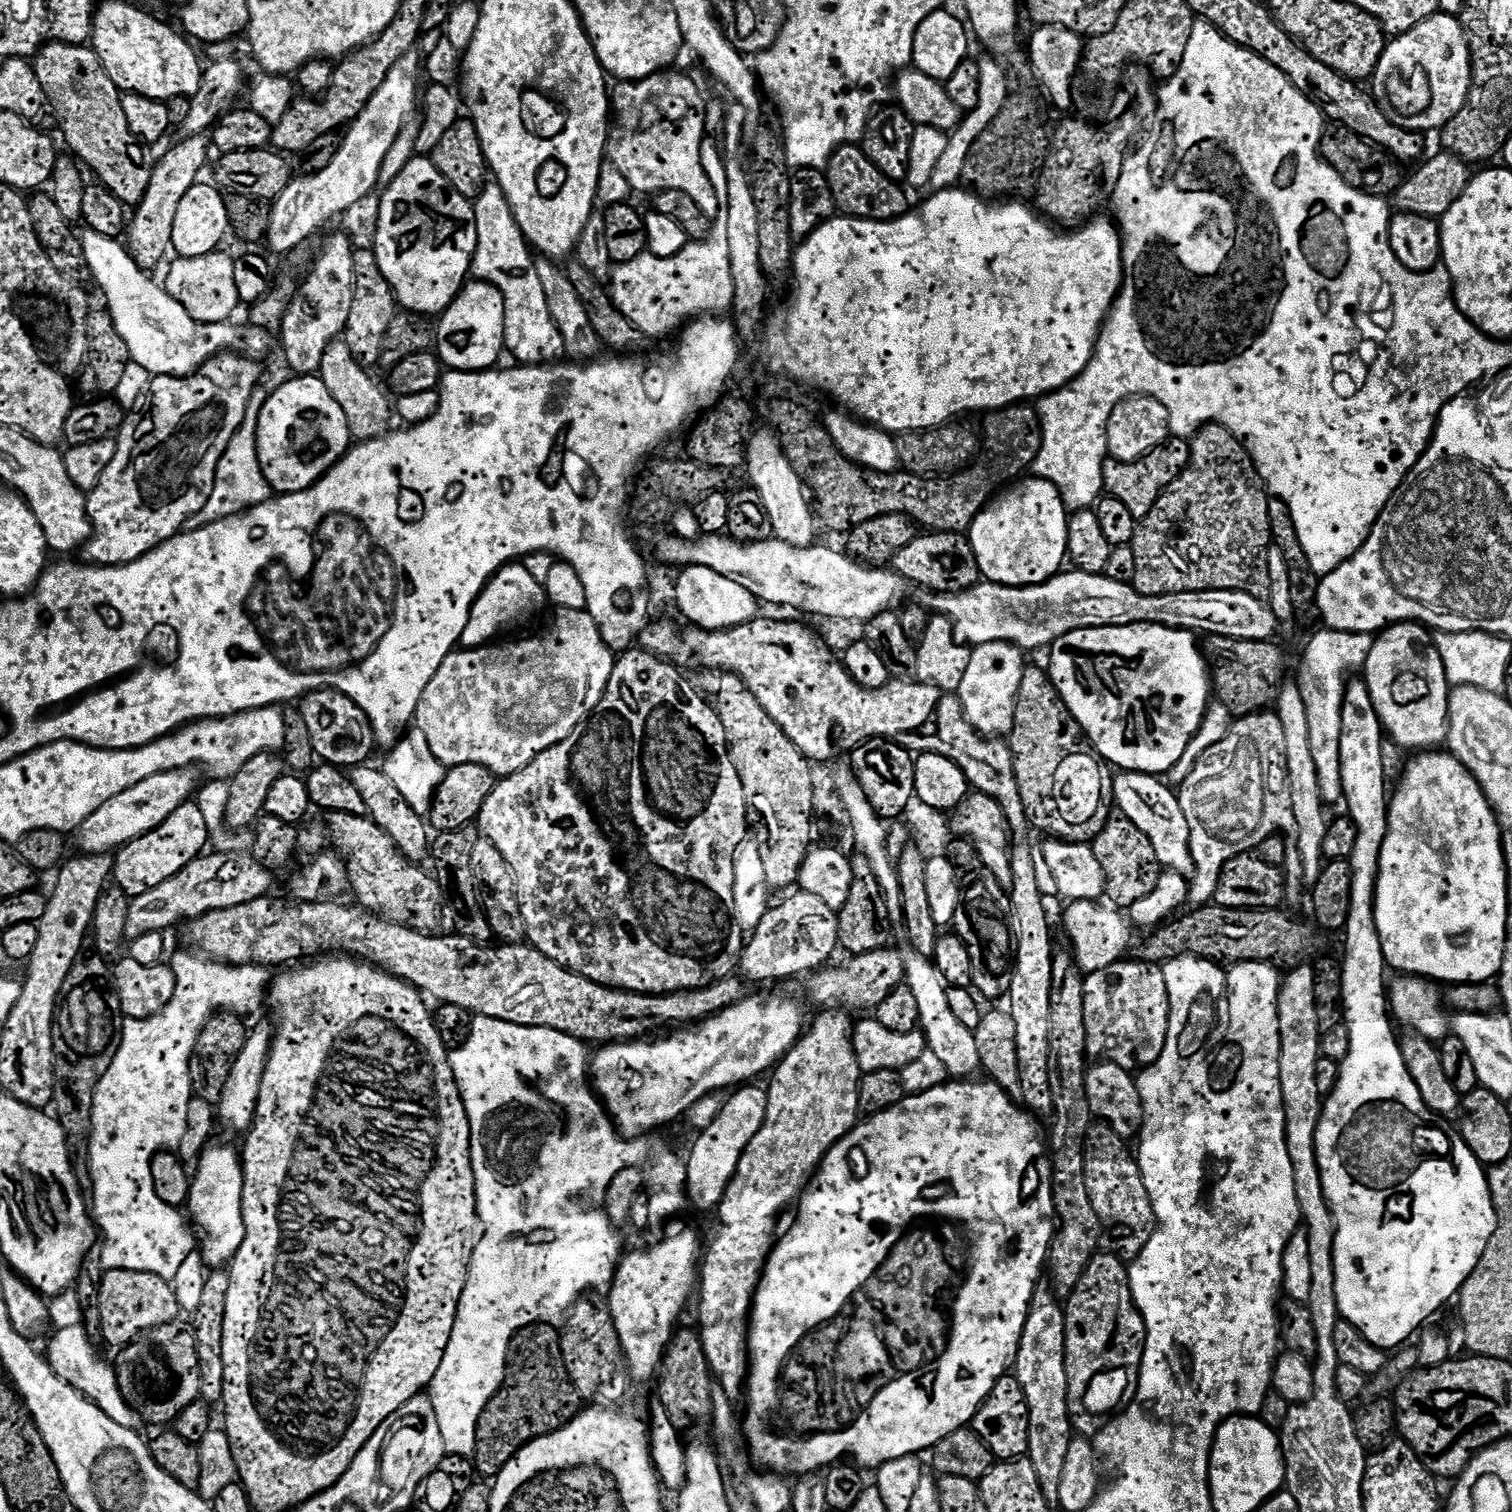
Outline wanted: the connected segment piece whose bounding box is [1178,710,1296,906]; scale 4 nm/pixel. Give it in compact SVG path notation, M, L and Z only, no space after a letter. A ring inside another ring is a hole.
M1264 710L1259 714L1251 716L1242 716L1235 721L1236 725L1229 727L1224 733L1222 742L1218 742L1218 746L1210 746L1210 750L1206 750L1206 754L1202 754L1202 758L1198 758L1198 762L1194 766L1194 770L1190 770L1190 778L1186 778L1186 782L1179 785L1178 795L1180 805L1182 806L1182 814L1186 814L1186 822L1190 826L1190 850L1194 858L1194 866L1196 867L1196 875L1191 877L1188 885L1188 899L1193 905L1203 906L1213 903L1216 887L1218 886L1218 878L1222 866L1226 862L1230 862L1230 858L1240 856L1243 852L1252 852L1256 850L1264 839L1270 838L1277 834L1283 834L1285 837L1292 838L1296 834L1296 823L1294 822L1294 810L1290 806L1290 786L1288 785L1288 771L1286 770L1286 730L1282 730L1282 722L1276 716L1275 711Z

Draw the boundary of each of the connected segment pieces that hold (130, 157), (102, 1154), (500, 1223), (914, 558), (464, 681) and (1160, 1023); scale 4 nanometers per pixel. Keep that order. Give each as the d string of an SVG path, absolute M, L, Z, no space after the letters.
M49 42L36 53L34 67L51 111L56 111L56 120L64 131L67 151L124 205L140 204L150 186L154 164L144 153L145 145L130 130L122 111L121 90L106 74L98 54L83 44Z
M187 951L178 953L170 960L176 989L166 1010L145 1020L123 1021L120 1049L112 1059L112 1065L106 1070L94 1098L86 1163L90 1185L92 1184L90 1212L102 1237L102 1244L104 1240L104 1248L99 1249L101 1265L107 1270L138 1270L146 1274L158 1274L164 1280L172 1282L181 1311L192 1316L200 1306L207 1277L206 1265L203 1255L194 1250L194 1232L181 1209L166 1206L166 1202L162 1202L158 1194L154 1194L154 1178L150 1178L150 1166L159 1152L179 1149L182 1134L186 1134L186 1106L190 1106L194 1098L190 1062L202 1026L206 1026L208 1019L217 1012L232 1012L235 1016L248 1018L251 1012L258 1011L264 1000L266 1004L266 997L270 992L270 975L268 976L269 969L259 964L218 964L203 954Z
M477 1016L472 1021L472 1031L466 1038L465 1044L450 1052L452 1069L458 1090L462 1094L462 1102L466 1106L466 1114L472 1131L472 1169L474 1170L474 1182L476 1183L476 1214L482 1235L477 1239L476 1246L472 1250L472 1261L468 1267L466 1286L459 1289L458 1303L455 1305L456 1321L454 1330L450 1334L450 1346L446 1346L446 1354L442 1354L442 1366L438 1366L438 1374L434 1374L430 1385L432 1392L432 1404L427 1400L427 1395L415 1396L410 1402L400 1407L399 1419L413 1430L418 1449L413 1449L412 1461L410 1462L411 1475L410 1485L423 1485L424 1480L440 1465L442 1452L436 1449L436 1443L441 1440L444 1443L444 1452L450 1456L466 1456L469 1458L476 1455L476 1431L478 1430L478 1418L482 1418L482 1410L494 1398L494 1394L504 1385L504 1371L506 1370L506 1358L508 1347L518 1330L522 1330L531 1324L554 1324L559 1325L567 1316L569 1310L575 1306L591 1288L607 1289L616 1277L616 1265L622 1259L620 1252L620 1236L617 1225L613 1224L609 1216L604 1212L602 1201L610 1182L614 1182L614 1174L618 1174L627 1168L643 1165L643 1160L648 1156L648 1140L644 1138L629 1138L620 1135L616 1125L606 1115L606 1109L599 1096L596 1095L590 1083L590 1052L583 1040L570 1038L570 1034L550 1030L549 1028L527 1028L510 1022L502 1022L494 1018Z
M928 532L917 535L916 540L906 546L906 550L898 550L898 554L890 562L890 568L909 585L921 584L928 588L924 590L932 594L964 592L982 580L980 567L974 558L972 541L967 535L958 532Z
M561 608L555 613L552 625L545 632L540 632L537 636L528 636L525 640L512 640L509 644L500 644L504 642L493 642L486 644L482 648L465 648L452 652L442 662L438 668L438 674L430 680L430 686L422 692L422 698L418 702L418 710L414 717L415 731L422 733L434 758L445 766L462 766L463 764L473 764L474 766L486 766L486 770L496 773L497 777L503 778L512 776L515 772L521 772L538 754L553 748L555 744L560 744L573 730L580 724L583 724L593 712L596 711L598 702L602 702L602 694L610 682L610 674L614 674L614 666L617 657L611 648L606 646L606 642L600 633L600 624L594 622L592 613L587 610L570 610Z
M1125 958L1118 964L1106 966L1106 970L1089 972L1084 977L1084 997L1089 1057L1129 1070L1156 1065L1166 1046L1170 1015L1166 978L1161 965Z

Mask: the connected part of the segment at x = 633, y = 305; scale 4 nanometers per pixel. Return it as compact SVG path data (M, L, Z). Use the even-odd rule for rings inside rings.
M713 234L707 240L689 242L680 253L674 254L674 258L658 258L649 252L629 257L613 269L610 291L616 309L645 337L679 333L701 313L716 314L723 304L734 305L730 250L719 235ZM700 308L704 312L700 312Z

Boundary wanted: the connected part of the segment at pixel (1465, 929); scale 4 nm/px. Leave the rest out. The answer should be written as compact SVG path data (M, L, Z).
M1424 750L1416 756L1404 768L1404 777L1400 785L1395 785L1388 802L1388 829L1386 830L1386 842L1382 842L1382 858L1378 870L1378 882L1376 883L1376 909L1374 918L1378 926L1378 934L1382 942L1382 954L1385 965L1389 969L1397 968L1400 974L1418 976L1429 982L1441 980L1447 986L1459 986L1462 984L1486 984L1495 981L1500 975L1502 966L1502 954L1506 946L1506 926L1510 923L1508 916L1508 888L1510 882L1506 878L1504 869L1504 847L1500 841L1500 827L1496 822L1496 815L1478 782L1458 762L1458 758L1447 750Z

